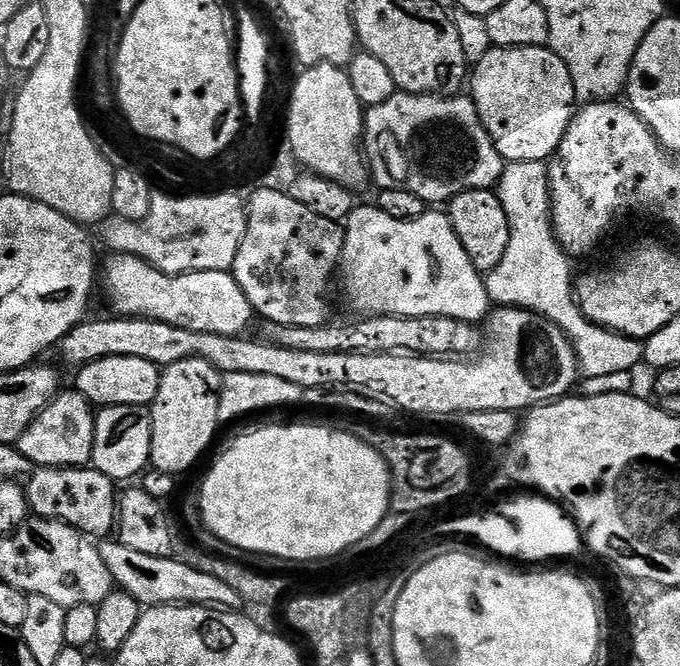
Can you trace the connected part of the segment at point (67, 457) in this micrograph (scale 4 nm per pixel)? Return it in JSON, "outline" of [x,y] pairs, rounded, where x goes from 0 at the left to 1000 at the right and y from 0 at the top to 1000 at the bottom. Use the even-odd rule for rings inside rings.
{"outline":[[[90,586],[38,640],[28,676],[43,698],[54,703],[122,703],[134,698],[141,619],[119,589]]]}

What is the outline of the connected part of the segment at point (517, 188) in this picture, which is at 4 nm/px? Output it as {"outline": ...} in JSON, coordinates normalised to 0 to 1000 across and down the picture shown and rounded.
{"outline":[[[799,240],[743,245],[741,260],[726,287],[738,303],[738,315],[744,315],[750,363],[744,363],[738,393],[712,414],[719,452],[729,459],[788,468],[828,495],[847,529],[847,551],[854,566],[888,571],[893,565],[912,565],[916,559],[929,559],[935,551],[943,551],[946,515],[868,483],[844,449],[844,413],[835,398],[838,390],[819,366],[809,335],[804,245]]]}

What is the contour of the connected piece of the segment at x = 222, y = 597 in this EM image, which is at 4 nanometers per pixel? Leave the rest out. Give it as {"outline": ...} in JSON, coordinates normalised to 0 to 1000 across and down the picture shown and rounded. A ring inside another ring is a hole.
{"outline":[[[171,808],[149,809],[144,824],[150,844],[156,847],[156,856],[162,856],[166,878],[175,887],[191,892],[191,898],[201,901],[212,913],[268,905],[319,910],[334,917],[354,917],[360,911],[356,895],[332,874],[285,856],[275,842],[257,836],[226,838],[221,832],[209,832],[193,820],[178,817]]]}

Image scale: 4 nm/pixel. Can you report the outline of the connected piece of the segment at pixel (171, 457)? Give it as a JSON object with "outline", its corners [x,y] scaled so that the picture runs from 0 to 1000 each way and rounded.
{"outline":[[[279,538],[268,544],[256,544],[235,562],[235,578],[229,602],[221,610],[224,620],[224,689],[222,701],[232,709],[266,712],[282,703],[294,691],[294,683],[312,667],[318,655],[318,641],[325,641],[321,628],[321,604],[324,602],[324,574],[326,565],[309,544]]]}

